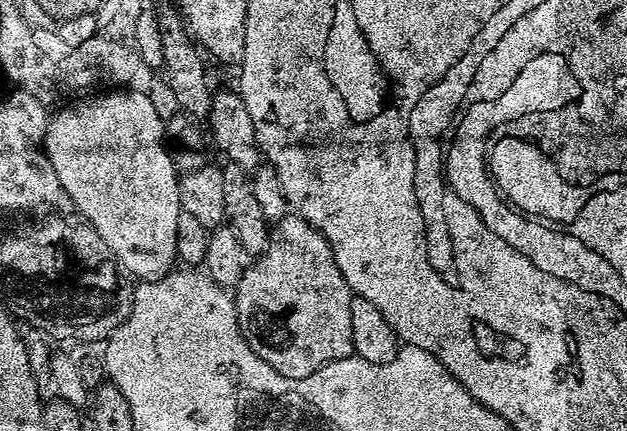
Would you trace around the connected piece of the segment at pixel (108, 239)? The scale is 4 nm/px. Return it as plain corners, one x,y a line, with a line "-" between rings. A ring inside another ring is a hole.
108,89
64,105
69,107
61,106
61,111
57,115
55,112
48,120
44,151
50,165
54,165
54,173
58,173
58,181
62,181
62,189
68,194
71,206
81,211
77,212
95,229
100,242
129,276
137,275
137,280
147,281
168,274
178,259
175,245
181,211
178,170
168,156
166,123
154,111
150,97
143,90
128,90
132,89

